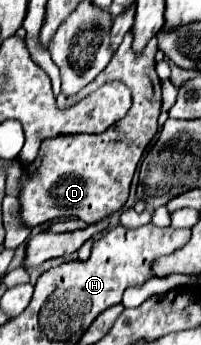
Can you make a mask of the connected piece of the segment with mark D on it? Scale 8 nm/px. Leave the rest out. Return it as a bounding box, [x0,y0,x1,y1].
[20,32,162,226]

